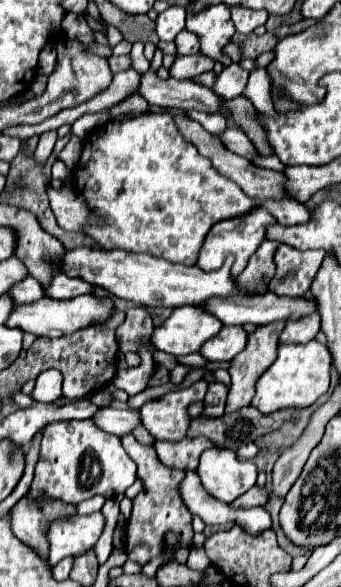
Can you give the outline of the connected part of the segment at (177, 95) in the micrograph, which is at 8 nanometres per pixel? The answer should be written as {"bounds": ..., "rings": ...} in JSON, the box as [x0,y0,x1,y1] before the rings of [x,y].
{"bounds":[134,49,222,112],"rings":[[[156,49],[151,61],[150,70],[142,74],[140,84],[134,92],[138,92],[150,106],[168,106],[178,110],[202,110],[216,112],[220,110],[222,98],[216,96],[210,88],[190,82],[180,82],[176,78],[161,80],[156,76],[156,70],[161,67],[163,52]]]}

